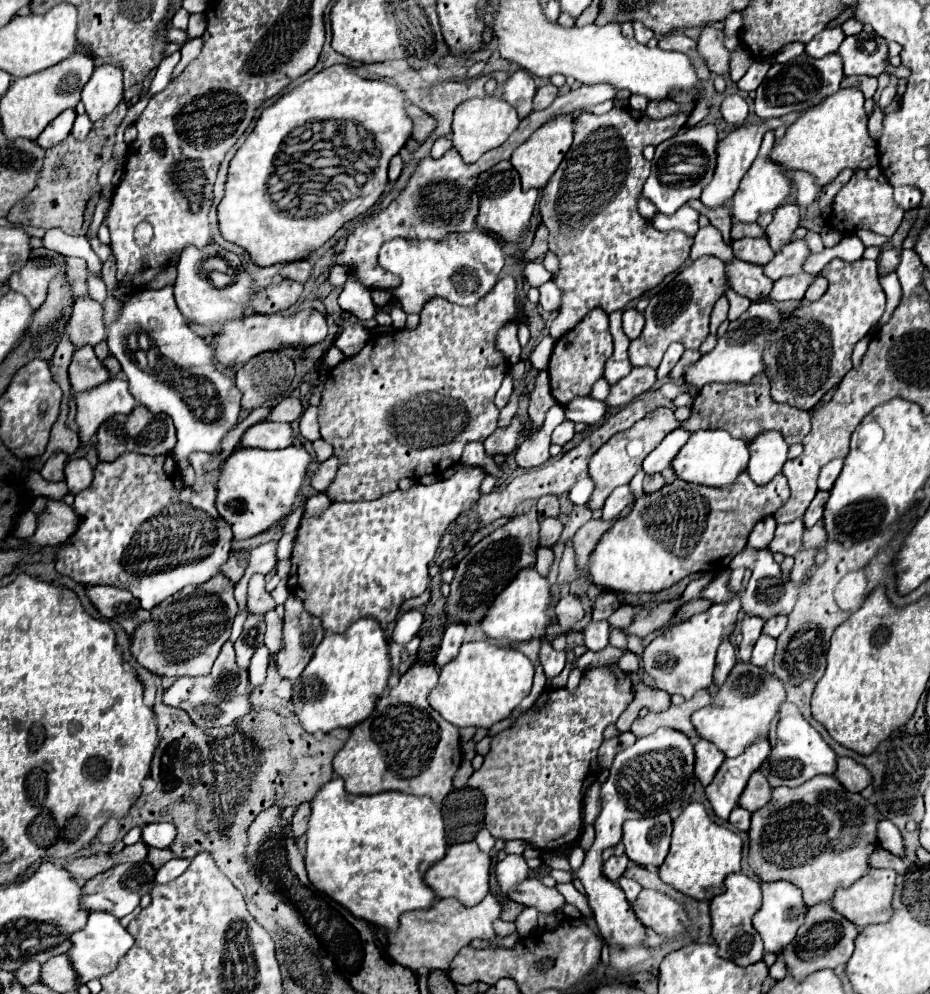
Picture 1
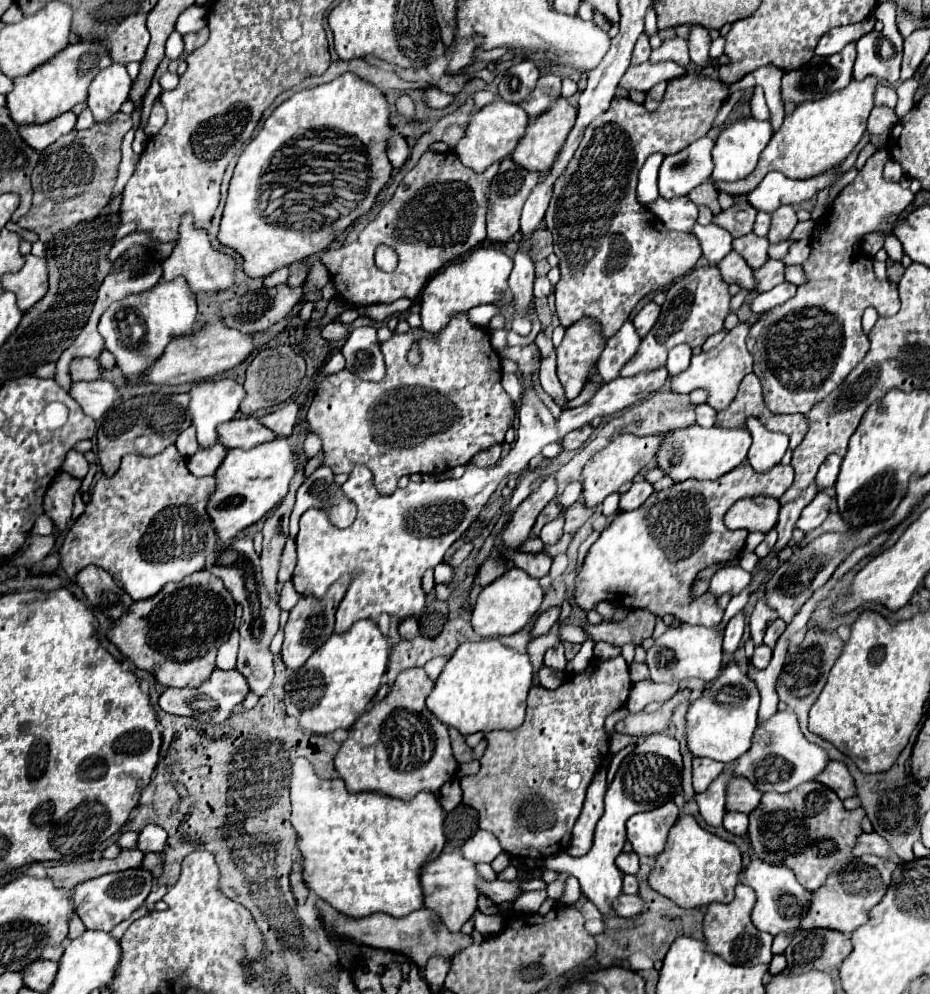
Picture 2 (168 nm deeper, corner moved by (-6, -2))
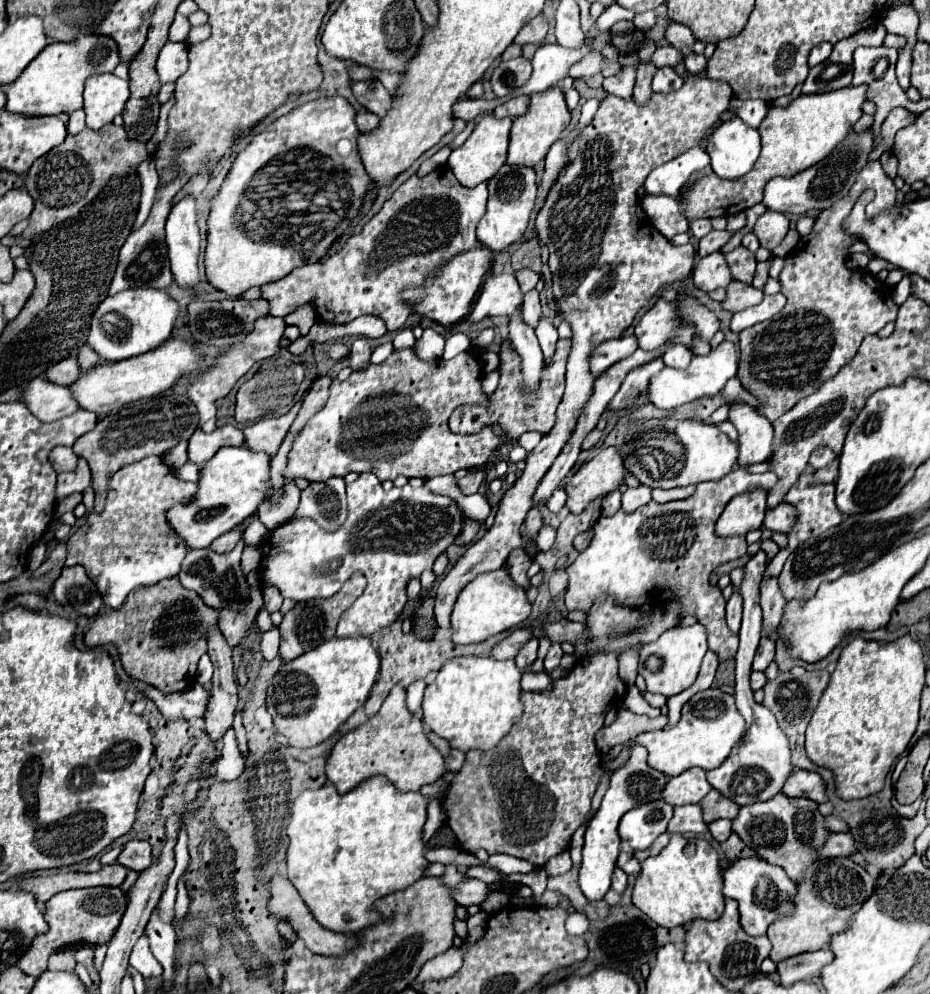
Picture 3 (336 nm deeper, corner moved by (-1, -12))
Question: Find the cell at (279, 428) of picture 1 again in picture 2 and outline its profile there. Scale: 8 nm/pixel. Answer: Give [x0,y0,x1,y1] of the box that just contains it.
[218,418,276,448]

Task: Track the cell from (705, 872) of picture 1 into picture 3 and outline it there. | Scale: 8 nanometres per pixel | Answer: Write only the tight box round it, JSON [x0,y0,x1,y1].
[633,834,725,928]

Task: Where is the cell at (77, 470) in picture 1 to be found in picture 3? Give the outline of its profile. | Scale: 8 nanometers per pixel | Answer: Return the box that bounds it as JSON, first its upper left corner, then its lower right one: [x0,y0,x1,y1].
[49,446,79,472]

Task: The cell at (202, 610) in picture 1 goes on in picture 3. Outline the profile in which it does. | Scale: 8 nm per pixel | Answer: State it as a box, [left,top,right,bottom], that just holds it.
[85,578,219,694]

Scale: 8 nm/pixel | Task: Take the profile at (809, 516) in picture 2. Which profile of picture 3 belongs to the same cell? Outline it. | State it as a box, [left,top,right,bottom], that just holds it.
[765,504,797,532]

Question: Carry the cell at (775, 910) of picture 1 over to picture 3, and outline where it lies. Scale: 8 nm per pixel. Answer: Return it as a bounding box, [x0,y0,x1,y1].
[723,856,797,936]

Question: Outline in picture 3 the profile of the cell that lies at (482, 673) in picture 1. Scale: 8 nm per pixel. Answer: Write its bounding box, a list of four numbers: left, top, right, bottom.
[423,656,523,752]

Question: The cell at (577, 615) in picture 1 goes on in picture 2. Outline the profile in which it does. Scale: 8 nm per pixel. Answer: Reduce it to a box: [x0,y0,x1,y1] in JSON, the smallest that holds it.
[530,606,560,638]

